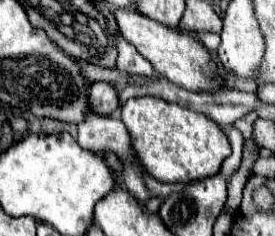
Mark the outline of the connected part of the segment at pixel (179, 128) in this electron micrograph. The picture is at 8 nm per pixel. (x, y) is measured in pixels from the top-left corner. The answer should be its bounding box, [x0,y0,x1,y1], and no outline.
[122,97,230,183]

